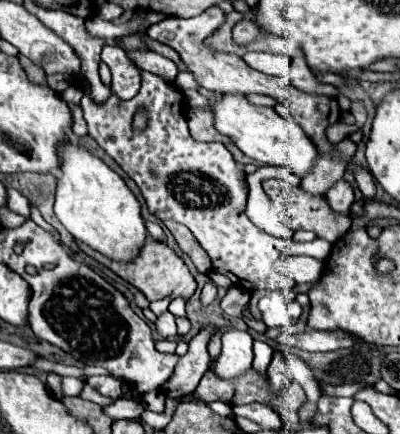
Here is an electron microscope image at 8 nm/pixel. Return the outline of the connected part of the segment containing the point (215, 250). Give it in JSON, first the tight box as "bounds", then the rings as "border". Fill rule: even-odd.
{"bounds":[80,72,332,290],"border":[[[142,72],[142,90],[130,102],[122,102],[122,100],[114,98],[114,94],[112,94],[108,98],[108,102],[94,104],[90,100],[90,90],[86,90],[86,96],[82,98],[80,104],[84,108],[84,118],[88,122],[90,136],[138,184],[138,188],[140,188],[144,200],[146,200],[148,210],[154,216],[158,216],[160,220],[170,218],[170,220],[176,220],[176,222],[188,226],[190,232],[194,234],[194,238],[198,240],[198,244],[210,256],[214,270],[218,270],[222,274],[234,274],[234,278],[238,278],[240,282],[248,282],[248,284],[238,282],[238,286],[246,286],[248,290],[256,290],[256,288],[260,288],[260,290],[292,290],[294,280],[288,278],[286,274],[282,274],[280,268],[278,268],[278,260],[282,256],[306,254],[306,256],[324,260],[330,254],[332,244],[322,240],[322,238],[316,238],[312,242],[284,240],[284,238],[276,238],[276,236],[262,232],[256,224],[250,222],[250,218],[246,216],[248,184],[246,184],[246,174],[242,172],[242,166],[234,162],[232,154],[226,150],[224,144],[220,144],[220,142],[210,142],[210,144],[196,142],[190,136],[188,122],[186,122],[186,118],[182,118],[182,106],[186,106],[184,96],[182,96],[182,92],[172,88],[168,82],[164,82],[160,76],[150,74],[150,72]],[[140,108],[146,110],[148,122],[146,122],[146,128],[134,130],[132,120],[134,120],[134,114]]]}

